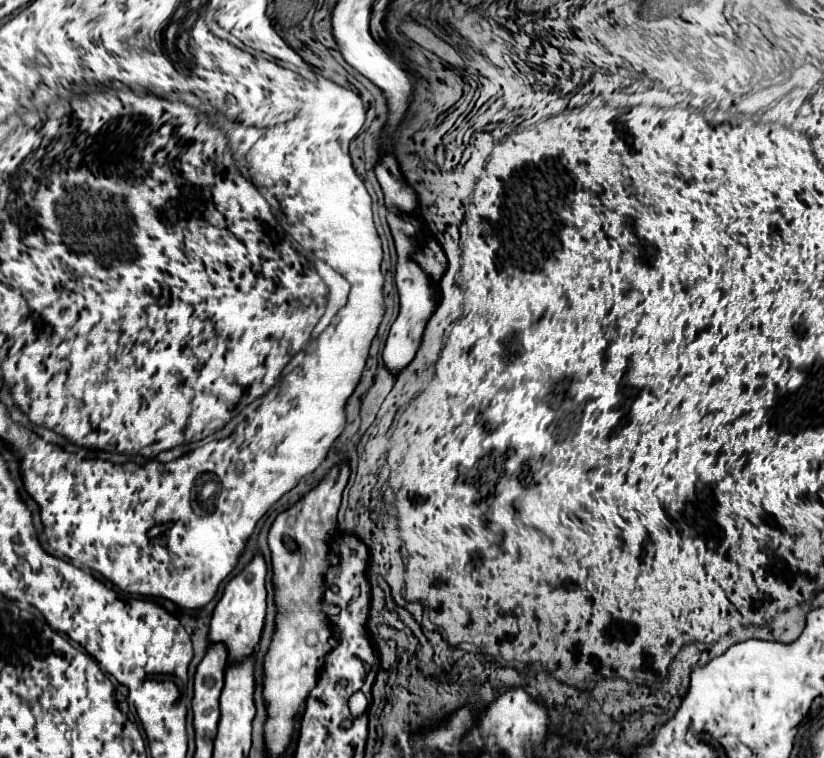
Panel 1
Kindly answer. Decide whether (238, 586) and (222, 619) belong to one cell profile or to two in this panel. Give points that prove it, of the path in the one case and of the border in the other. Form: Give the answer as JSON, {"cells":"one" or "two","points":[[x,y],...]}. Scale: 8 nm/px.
{"cells":"one","points":[[232,608],[224,616]]}

